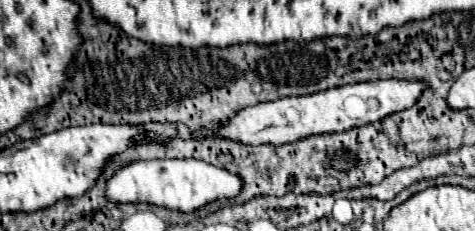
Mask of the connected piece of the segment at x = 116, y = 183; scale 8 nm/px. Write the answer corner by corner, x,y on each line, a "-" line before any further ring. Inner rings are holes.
165,159
165,161
135,161
121,167
107,181
107,199
113,203
151,203
183,213
193,213
199,207
217,199
231,199
241,191
241,177
197,159

